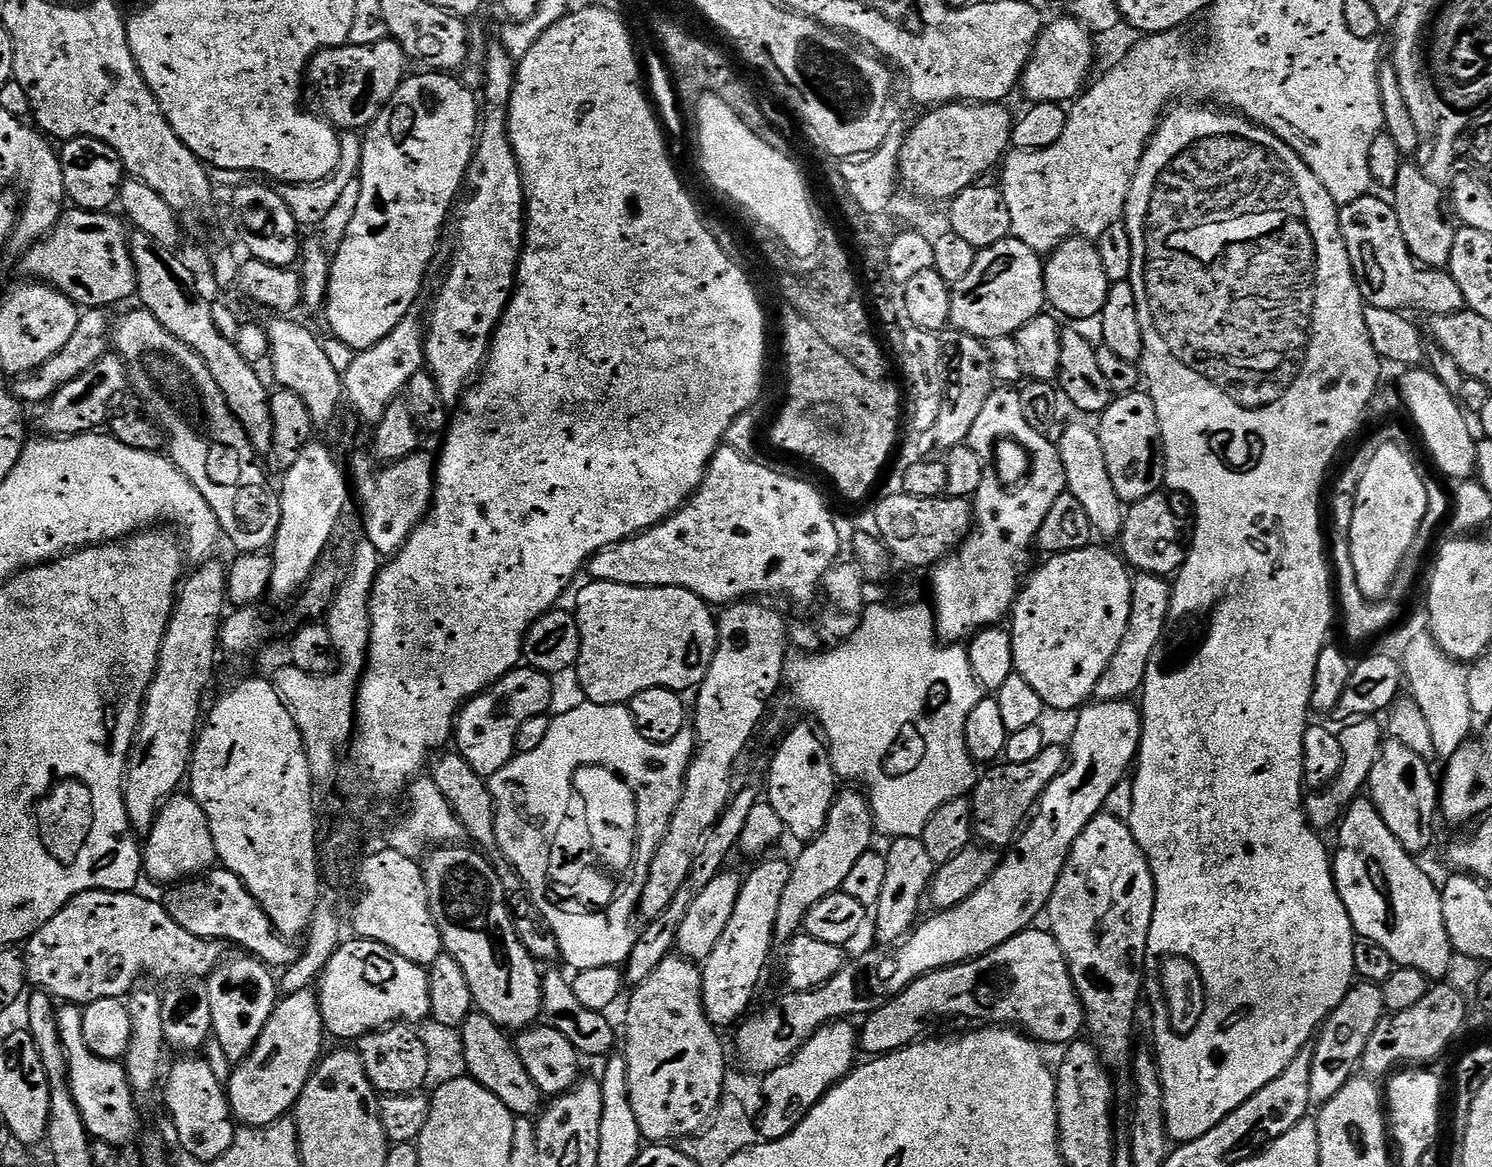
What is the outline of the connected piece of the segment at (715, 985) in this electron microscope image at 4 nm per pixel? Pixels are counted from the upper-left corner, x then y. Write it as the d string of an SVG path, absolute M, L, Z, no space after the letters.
M787 859L764 860L754 865L752 873L743 877L738 902L734 902L734 914L730 914L730 922L726 922L726 930L722 930L718 946L714 946L707 960L703 961L700 997L709 1022L717 1030L725 1030L732 1023L735 1025L749 1011L747 1008L756 996L760 975L776 944L774 922L778 922L778 905L782 902L782 890L786 890L791 873L792 865Z

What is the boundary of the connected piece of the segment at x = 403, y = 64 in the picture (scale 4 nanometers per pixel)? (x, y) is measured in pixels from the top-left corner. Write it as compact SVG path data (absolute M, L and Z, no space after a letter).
M391 38L373 44L349 42L342 48L323 48L311 62L310 76L320 87L320 104L328 123L345 132L367 129L406 79L408 64L410 58L400 43Z

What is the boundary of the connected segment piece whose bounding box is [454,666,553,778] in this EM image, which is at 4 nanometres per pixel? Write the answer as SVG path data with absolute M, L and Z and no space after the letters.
M517 666L484 692L461 707L454 725L455 751L467 762L474 774L490 778L517 755L518 726L535 716L543 716L552 704L552 680L547 672Z

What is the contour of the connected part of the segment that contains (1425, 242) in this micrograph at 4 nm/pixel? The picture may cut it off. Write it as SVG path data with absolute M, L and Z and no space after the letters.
M1408 162L1401 163L1398 170L1398 182L1390 190L1390 200L1398 214L1398 222L1402 230L1402 238L1406 238L1406 246L1412 259L1428 270L1447 269L1450 262L1450 250L1454 250L1454 234L1456 228L1448 225L1444 217L1446 208L1445 193L1430 178L1426 178L1423 167L1416 168Z

